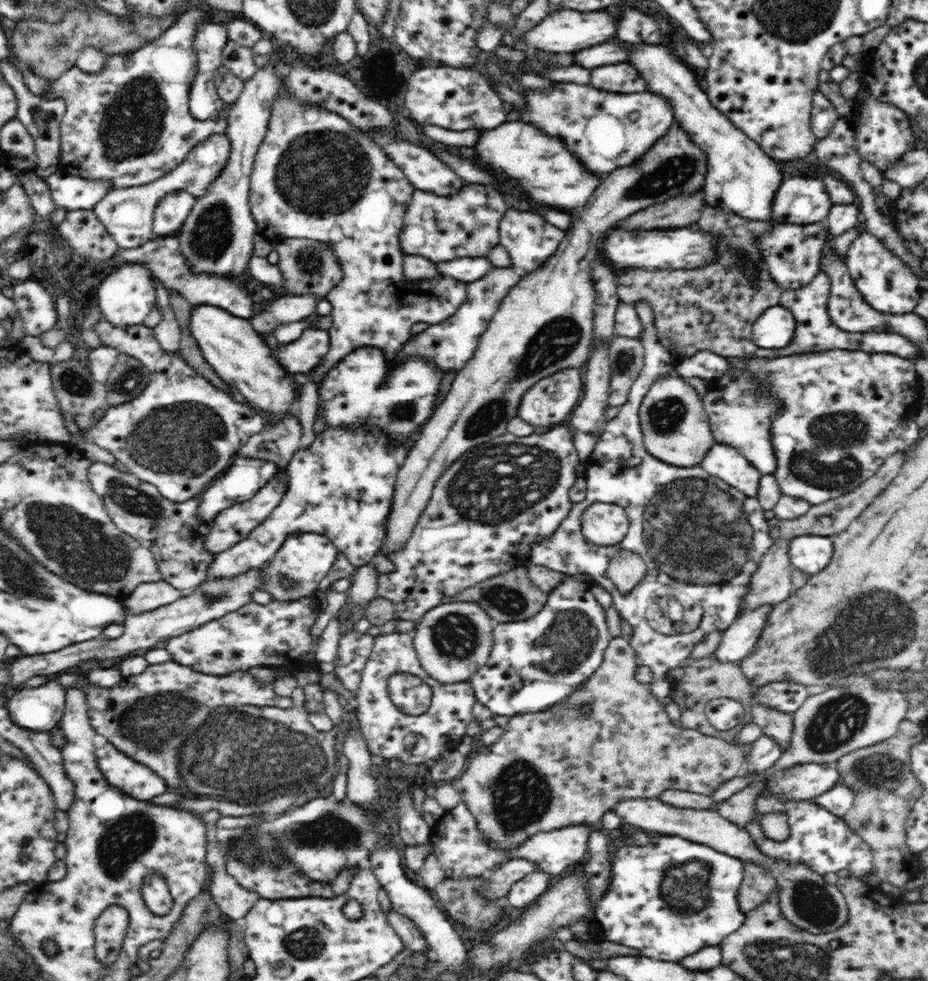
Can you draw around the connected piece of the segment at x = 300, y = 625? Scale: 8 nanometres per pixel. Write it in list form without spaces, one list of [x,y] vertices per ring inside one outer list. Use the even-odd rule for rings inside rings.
[[[310,597],[290,602],[274,599],[272,602],[264,604],[250,601],[225,614],[222,618],[212,619],[200,628],[191,630],[190,633],[167,641],[162,647],[172,654],[172,661],[184,666],[191,666],[195,671],[204,674],[225,675],[232,671],[250,671],[256,667],[282,667],[287,669],[289,676],[293,676],[301,670],[318,670],[314,656],[321,637],[314,638],[310,635],[310,628],[314,624],[318,612],[319,610],[312,606]]]

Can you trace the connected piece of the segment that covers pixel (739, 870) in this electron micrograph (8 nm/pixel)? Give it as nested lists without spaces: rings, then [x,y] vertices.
[[[661,834],[661,836],[649,838],[648,843],[644,846],[622,845],[614,853],[611,872],[611,882],[607,886],[604,898],[596,903],[594,917],[596,917],[596,921],[600,924],[605,939],[616,945],[623,945],[628,948],[636,949],[641,952],[641,956],[660,959],[664,962],[680,962],[685,956],[694,954],[695,952],[698,952],[698,950],[702,950],[702,948],[719,946],[726,936],[729,936],[732,932],[736,932],[746,920],[745,914],[740,911],[740,904],[738,904],[737,896],[738,889],[744,878],[743,862],[738,858],[714,850],[704,843],[692,842],[692,839],[685,839],[680,835]]]

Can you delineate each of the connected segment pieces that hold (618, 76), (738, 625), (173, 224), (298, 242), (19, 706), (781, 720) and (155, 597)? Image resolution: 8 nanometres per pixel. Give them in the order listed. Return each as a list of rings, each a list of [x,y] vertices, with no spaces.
[[[624,61],[590,69],[590,81],[592,87],[608,92],[630,94],[648,90],[648,85],[637,70]]]
[[[772,604],[758,606],[754,610],[741,613],[726,629],[721,631],[721,641],[715,650],[715,657],[720,662],[738,663],[750,654],[764,622],[771,611]]]
[[[185,190],[166,193],[154,210],[153,228],[155,236],[173,236],[186,222],[197,198]]]
[[[287,238],[275,243],[278,251],[278,269],[282,273],[282,283],[286,287],[286,295],[315,294],[322,298],[332,293],[335,286],[342,282],[342,265],[334,255],[331,242],[318,241],[311,238]]]
[[[57,676],[37,688],[16,690],[7,700],[10,719],[22,728],[50,733],[59,727],[64,712],[66,691]]]
[[[755,688],[754,694],[752,694],[752,722],[762,728],[764,735],[773,738],[783,751],[786,750],[790,746],[790,736],[792,736],[792,728],[794,728],[793,714],[758,705],[756,693]]]
[[[166,581],[143,582],[127,596],[122,598],[124,608],[132,614],[154,610],[174,602],[183,592]]]

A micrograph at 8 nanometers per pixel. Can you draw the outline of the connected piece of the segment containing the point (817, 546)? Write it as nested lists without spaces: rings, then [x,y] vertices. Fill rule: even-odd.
[[[795,536],[787,542],[787,549],[791,565],[811,575],[824,570],[832,560],[833,542],[829,536]]]

